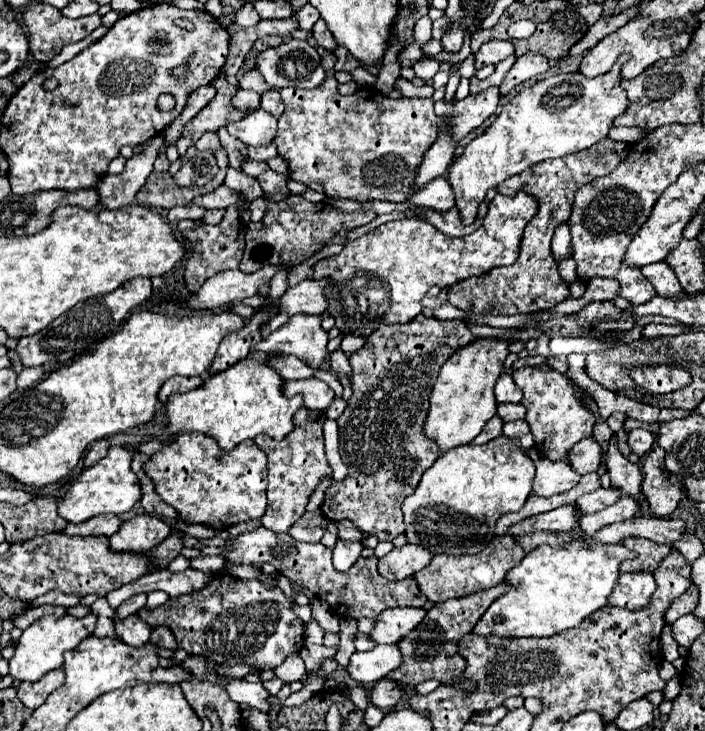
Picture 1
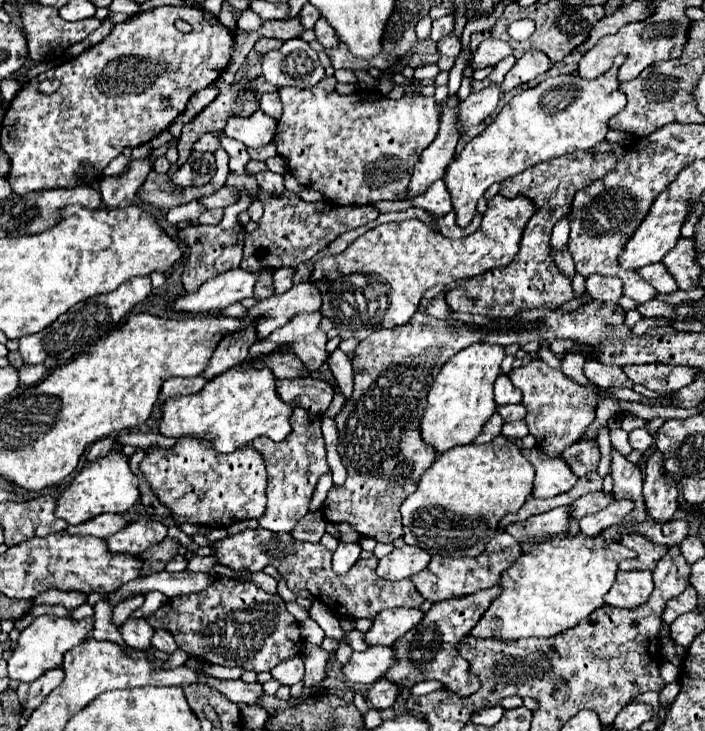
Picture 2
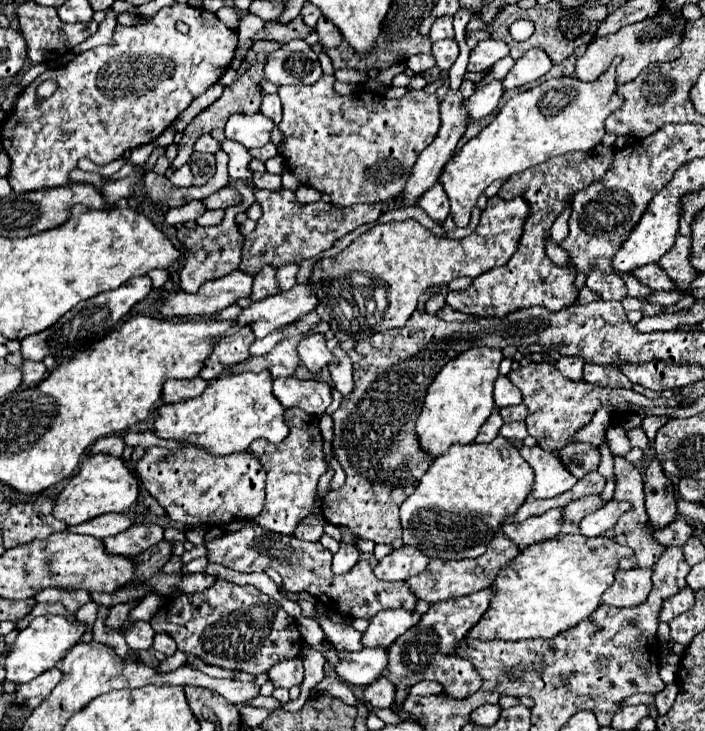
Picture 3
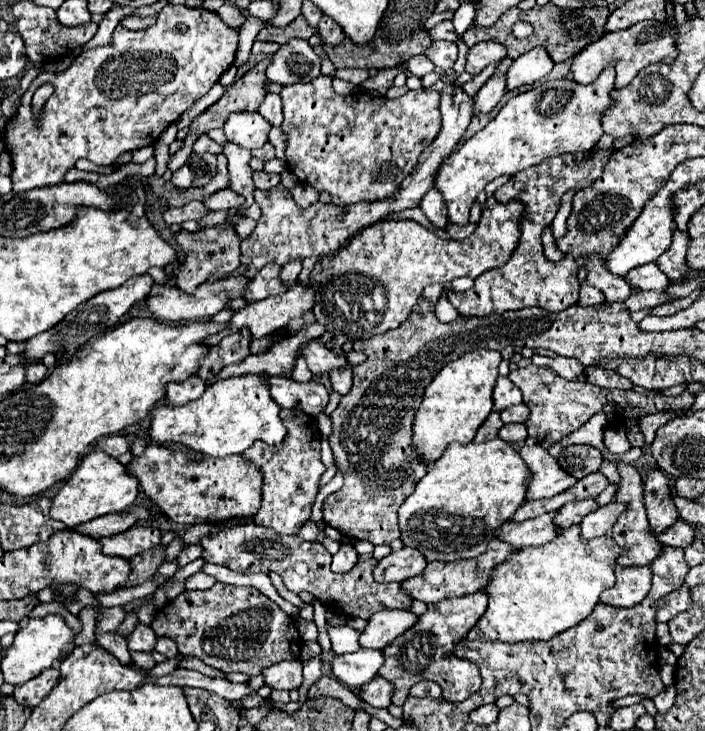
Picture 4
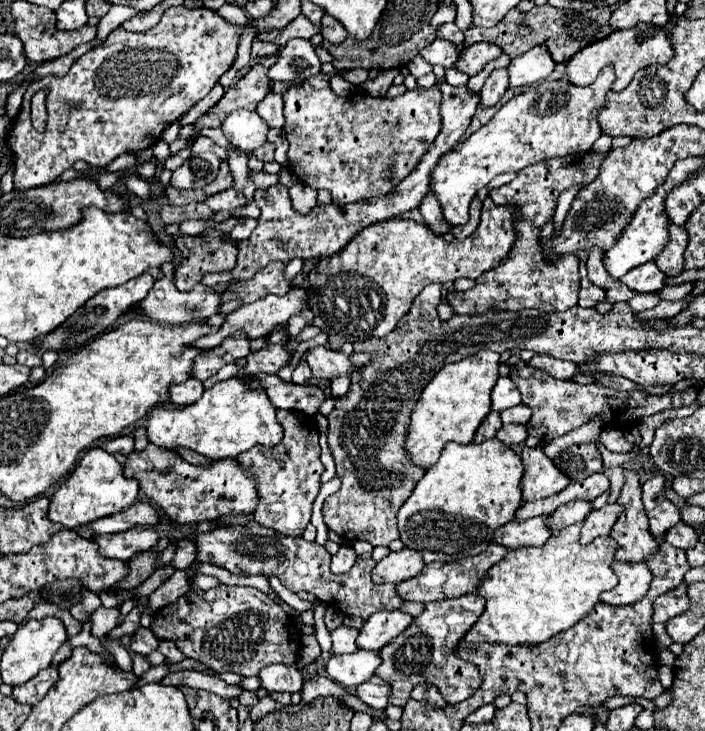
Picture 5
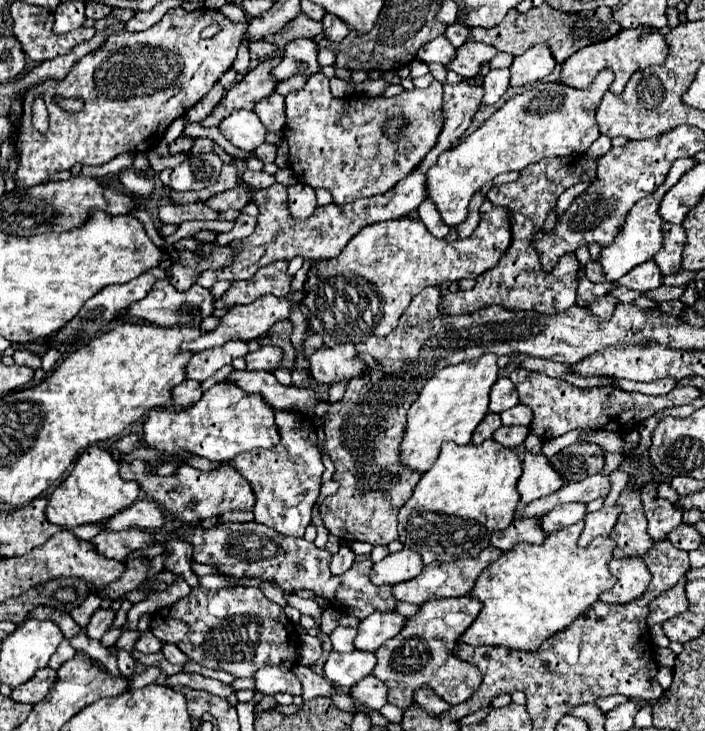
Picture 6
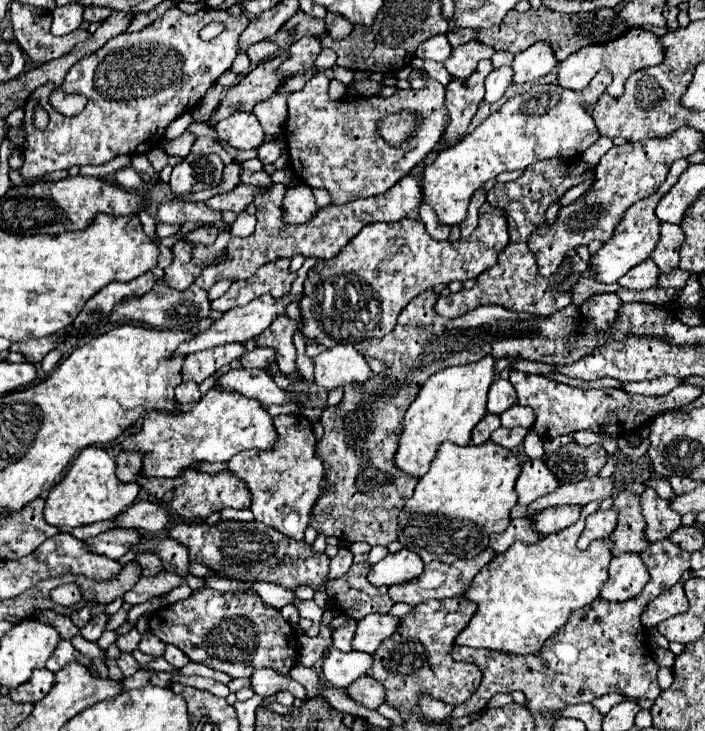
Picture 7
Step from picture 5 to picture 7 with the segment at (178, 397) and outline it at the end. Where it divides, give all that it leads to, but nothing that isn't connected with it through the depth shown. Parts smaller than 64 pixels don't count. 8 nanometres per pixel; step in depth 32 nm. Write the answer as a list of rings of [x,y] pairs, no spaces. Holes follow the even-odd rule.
[[[182,382],[178,388],[176,388],[176,400],[180,406],[192,406],[200,400],[200,390],[198,390],[198,384],[194,382]]]

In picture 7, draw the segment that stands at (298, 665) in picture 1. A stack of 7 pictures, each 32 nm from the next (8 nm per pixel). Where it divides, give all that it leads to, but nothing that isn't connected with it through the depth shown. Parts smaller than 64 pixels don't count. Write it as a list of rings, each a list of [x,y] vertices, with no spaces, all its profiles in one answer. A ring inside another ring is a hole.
[[[262,668],[262,670],[256,670],[252,676],[250,676],[250,690],[262,698],[266,696],[272,696],[274,692],[280,692],[280,690],[288,690],[290,694],[294,694],[294,698],[300,698],[300,700],[306,700],[308,694],[306,694],[306,688],[298,682],[294,682],[292,678],[288,678],[288,674],[278,674],[274,670],[268,670],[268,668]]]

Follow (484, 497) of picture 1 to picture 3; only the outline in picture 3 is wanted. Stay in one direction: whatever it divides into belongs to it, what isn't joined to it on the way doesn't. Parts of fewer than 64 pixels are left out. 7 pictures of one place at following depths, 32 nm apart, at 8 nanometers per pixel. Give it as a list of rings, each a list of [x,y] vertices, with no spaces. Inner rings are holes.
[[[502,436],[494,438],[488,444],[452,444],[440,458],[436,458],[428,472],[418,482],[418,488],[408,500],[400,506],[400,524],[402,540],[406,546],[416,546],[428,558],[440,560],[462,560],[476,558],[486,552],[488,542],[494,538],[494,532],[502,526],[506,516],[512,516],[530,494],[534,472],[530,464],[520,456],[520,452]]]

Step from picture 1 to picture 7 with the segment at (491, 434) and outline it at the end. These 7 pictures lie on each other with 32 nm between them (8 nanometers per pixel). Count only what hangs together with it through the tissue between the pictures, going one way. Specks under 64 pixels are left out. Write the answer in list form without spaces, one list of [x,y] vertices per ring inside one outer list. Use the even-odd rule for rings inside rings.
[[[486,414],[486,416],[476,424],[476,428],[472,430],[472,444],[474,444],[474,446],[484,444],[496,428],[500,428],[500,416],[496,416],[496,414]]]

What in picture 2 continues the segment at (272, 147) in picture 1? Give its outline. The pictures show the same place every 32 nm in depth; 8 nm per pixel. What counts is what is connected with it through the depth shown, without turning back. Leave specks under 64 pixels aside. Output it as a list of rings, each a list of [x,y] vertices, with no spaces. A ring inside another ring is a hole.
[[[270,142],[270,144],[262,146],[262,148],[250,148],[248,154],[250,154],[250,158],[254,158],[254,160],[262,160],[262,162],[266,162],[268,158],[276,156],[276,144]]]

